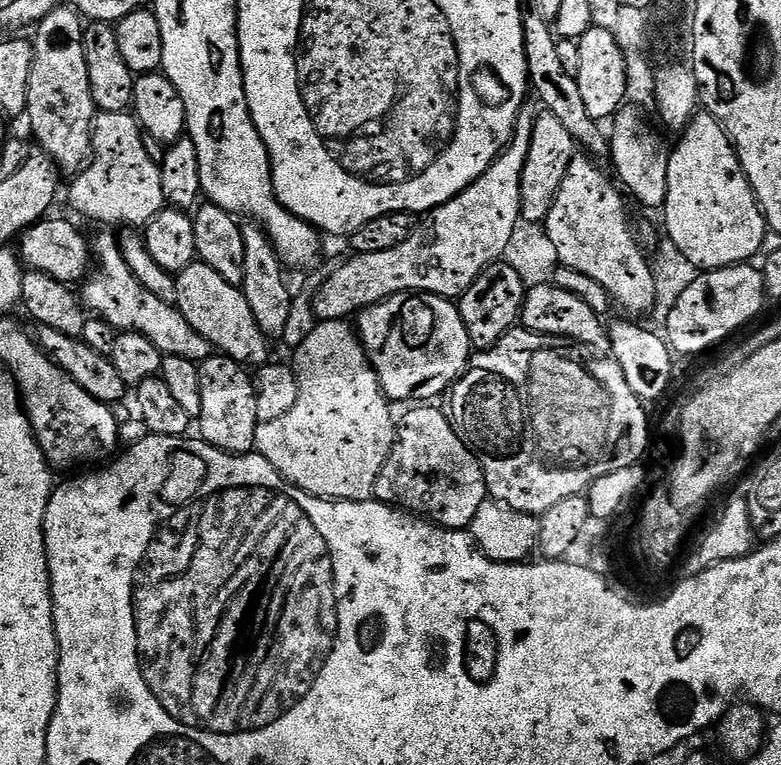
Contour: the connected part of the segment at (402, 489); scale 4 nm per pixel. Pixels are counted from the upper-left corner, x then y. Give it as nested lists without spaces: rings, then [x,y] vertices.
[[[436,406],[413,407],[416,409],[406,413],[401,424],[399,421],[392,446],[388,449],[388,456],[384,459],[384,465],[376,479],[374,496],[382,504],[390,504],[393,508],[410,512],[413,516],[438,524],[442,528],[464,530],[471,525],[474,514],[478,514],[478,506],[482,506],[489,499],[488,487],[484,481],[483,470],[470,454],[470,450],[462,446],[458,434],[454,434],[447,415],[441,409],[439,412],[432,407]]]

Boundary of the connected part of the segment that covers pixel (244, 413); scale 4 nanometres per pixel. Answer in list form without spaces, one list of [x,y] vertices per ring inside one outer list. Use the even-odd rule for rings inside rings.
[[[223,354],[207,356],[199,361],[200,369],[200,423],[199,439],[229,454],[248,454],[256,443],[257,418],[252,376],[245,365]]]

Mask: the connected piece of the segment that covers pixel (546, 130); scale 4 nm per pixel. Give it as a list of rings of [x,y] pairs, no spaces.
[[[545,110],[541,111],[540,114],[541,116],[537,120],[531,121],[532,133],[528,136],[526,162],[522,166],[522,180],[520,182],[522,220],[535,225],[547,221],[550,210],[554,206],[554,198],[562,186],[562,178],[566,178],[566,170],[574,155],[573,138],[558,118]]]

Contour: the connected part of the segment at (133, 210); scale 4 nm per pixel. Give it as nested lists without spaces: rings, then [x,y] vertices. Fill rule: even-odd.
[[[131,111],[100,112],[92,122],[90,159],[83,171],[73,179],[77,180],[68,188],[69,206],[78,215],[85,216],[88,220],[97,220],[100,226],[125,224],[125,229],[136,230],[149,224],[158,213],[164,211],[166,203],[162,194],[162,180],[159,177],[160,165],[155,159],[152,161],[152,156],[144,149],[144,144],[146,145],[145,137]]]

